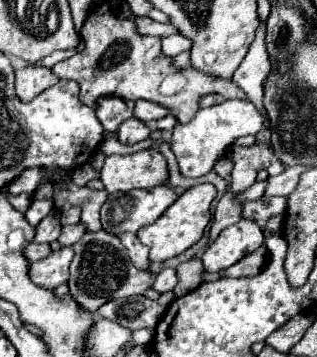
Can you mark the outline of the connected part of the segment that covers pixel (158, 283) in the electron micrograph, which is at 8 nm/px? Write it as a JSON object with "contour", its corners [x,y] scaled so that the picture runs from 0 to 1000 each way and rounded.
{"contour":[[[517,751],[517,756],[492,773],[479,807],[486,807],[492,818],[511,824],[511,818],[543,812],[543,807],[555,801],[555,790],[562,790],[562,779],[555,779],[555,756],[543,756],[543,751]]]}

